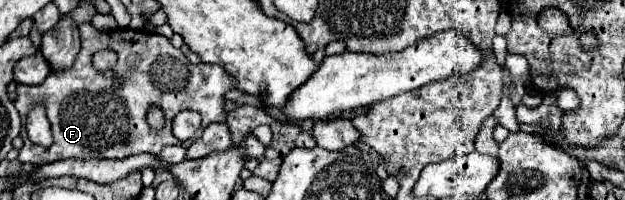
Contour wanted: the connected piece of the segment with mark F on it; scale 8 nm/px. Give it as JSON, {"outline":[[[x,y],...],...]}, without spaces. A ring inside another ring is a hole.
{"outline":[[[88,23],[80,25],[80,39],[82,39],[82,49],[74,61],[72,67],[62,69],[62,71],[52,71],[40,85],[18,85],[18,99],[16,99],[16,109],[20,117],[24,119],[24,149],[20,149],[18,159],[22,163],[34,163],[34,165],[46,165],[54,163],[60,159],[124,159],[130,155],[140,155],[140,153],[160,153],[162,147],[166,145],[180,145],[180,141],[172,135],[172,119],[184,109],[198,111],[202,115],[202,127],[208,123],[222,123],[226,119],[224,111],[224,93],[234,89],[234,79],[226,75],[222,67],[216,65],[192,65],[184,57],[184,53],[172,43],[156,33],[146,33],[146,31],[132,31],[132,29],[116,29],[108,33],[100,33],[92,29]],[[110,49],[118,53],[118,61],[114,65],[114,71],[96,71],[92,67],[92,55]],[[112,75],[124,75],[124,85],[114,87]],[[42,101],[48,113],[48,121],[52,127],[52,145],[50,147],[40,147],[32,143],[26,135],[26,115],[30,107]],[[150,105],[156,105],[164,111],[164,127],[162,131],[152,131],[150,125],[146,123],[146,113]]]}

